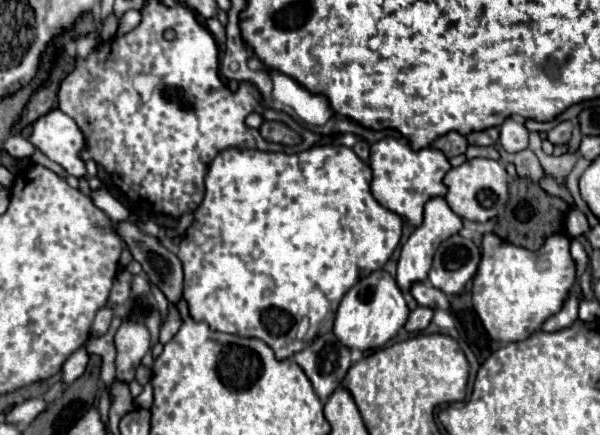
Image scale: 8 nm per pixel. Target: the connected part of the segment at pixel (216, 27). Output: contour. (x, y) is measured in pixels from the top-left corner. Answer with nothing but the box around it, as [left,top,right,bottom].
[206,18,226,43]

